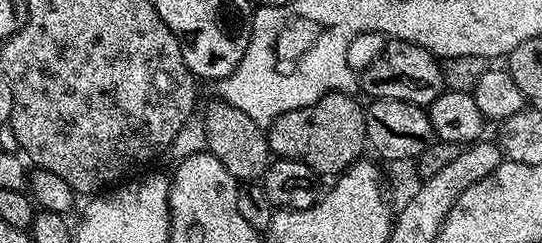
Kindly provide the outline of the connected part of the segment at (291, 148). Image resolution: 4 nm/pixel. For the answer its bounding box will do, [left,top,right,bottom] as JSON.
[266,93,367,179]

